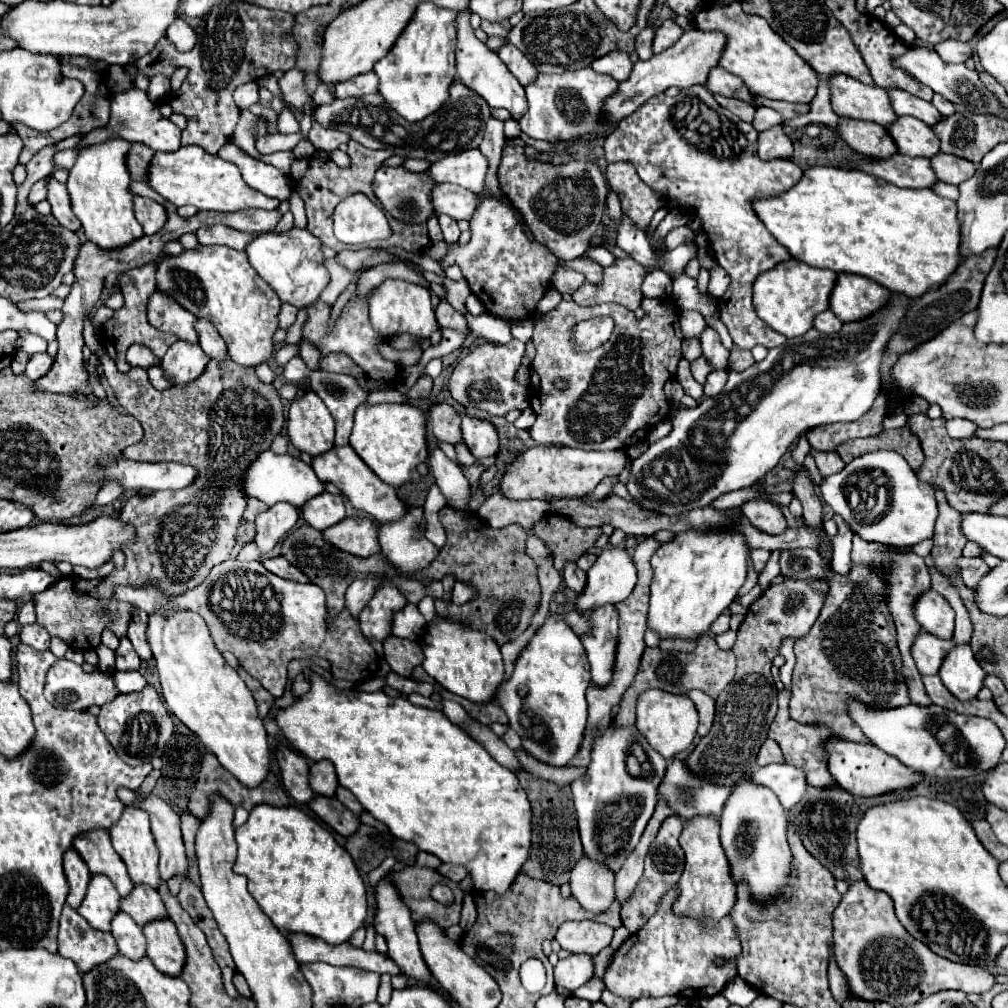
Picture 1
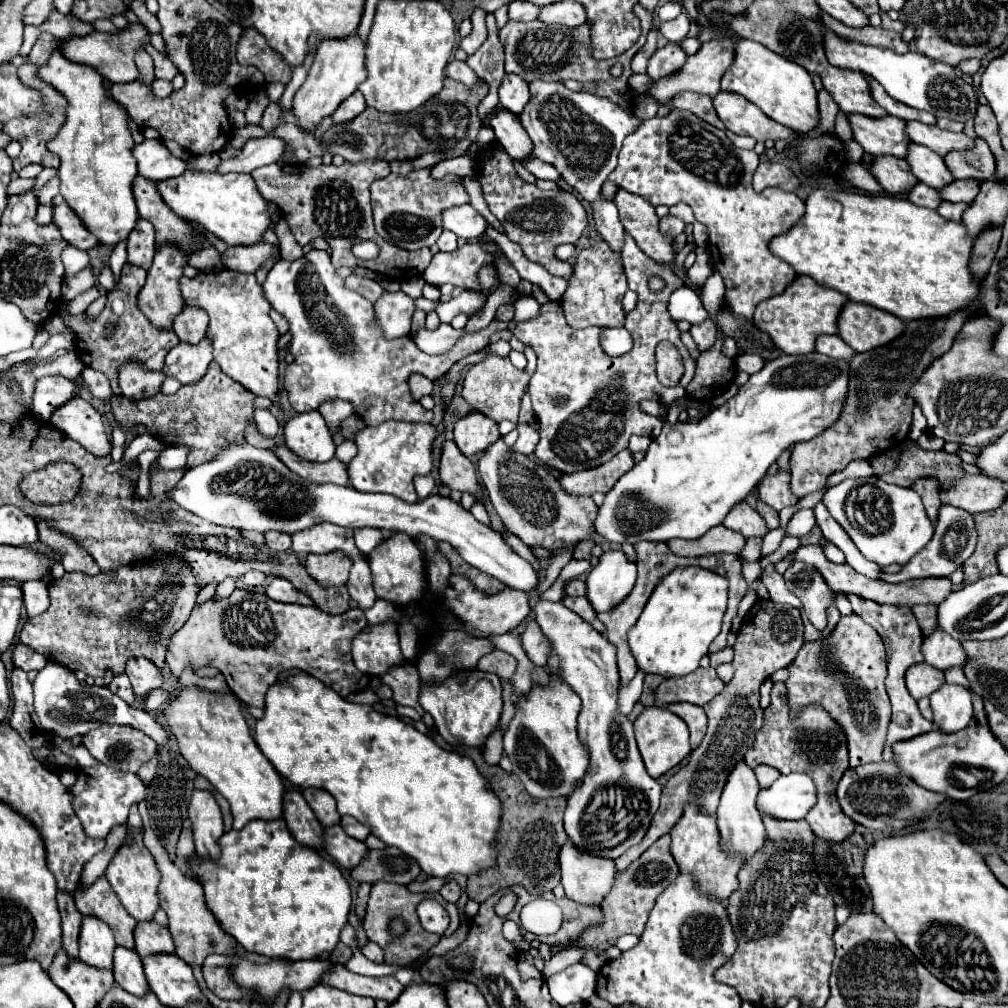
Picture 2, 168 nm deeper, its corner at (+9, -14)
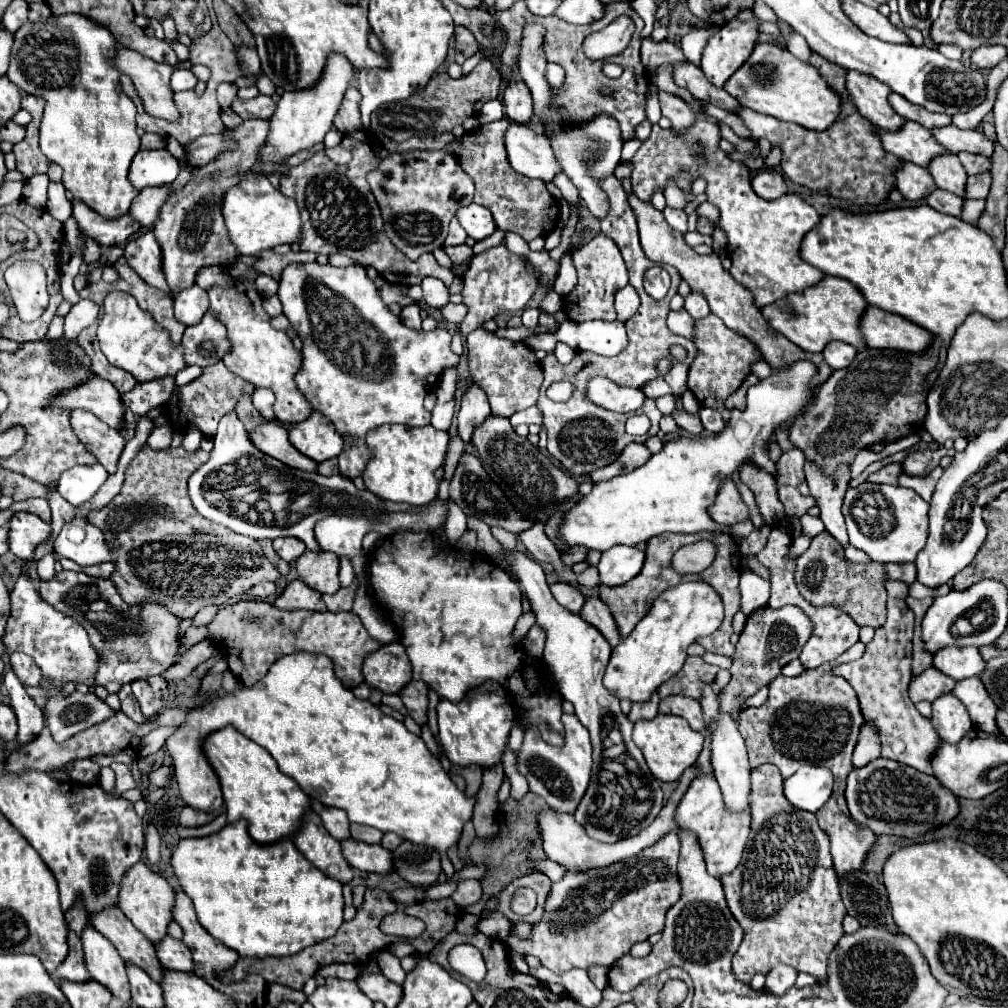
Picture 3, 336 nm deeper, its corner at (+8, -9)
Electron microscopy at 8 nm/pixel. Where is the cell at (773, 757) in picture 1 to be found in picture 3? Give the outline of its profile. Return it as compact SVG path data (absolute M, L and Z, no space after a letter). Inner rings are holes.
M758 766L752 772L752 830L738 868L720 878L726 902L738 924L744 928L744 940L734 954L732 968L738 980L750 982L754 974L768 974L776 964L788 964L796 972L810 972L818 982L826 982L828 956L844 936L842 920L846 906L840 896L838 876L830 856L830 838L820 830L814 814L790 806L782 792L784 778L776 766Z

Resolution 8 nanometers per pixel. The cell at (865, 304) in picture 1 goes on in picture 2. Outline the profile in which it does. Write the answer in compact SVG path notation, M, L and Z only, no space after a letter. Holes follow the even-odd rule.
M847 301L837 319L837 335L857 353L889 343L901 335L905 323L877 307Z

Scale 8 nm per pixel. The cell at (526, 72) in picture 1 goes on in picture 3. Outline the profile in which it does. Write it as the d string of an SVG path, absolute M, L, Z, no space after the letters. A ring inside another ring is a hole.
M510 82L504 92L506 116L516 124L528 124L534 118L530 90L524 82Z

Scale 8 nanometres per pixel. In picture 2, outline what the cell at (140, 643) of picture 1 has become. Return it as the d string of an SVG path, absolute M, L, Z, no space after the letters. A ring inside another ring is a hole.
M131 657L127 661L125 673L131 679L135 697L147 695L151 689L157 689L163 685L163 675L161 671L155 667L153 661L149 661L147 657Z

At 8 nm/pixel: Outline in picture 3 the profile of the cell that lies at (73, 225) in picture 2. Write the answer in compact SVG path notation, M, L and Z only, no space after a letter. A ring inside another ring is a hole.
M74 202L74 218L86 236L98 240L102 246L122 244L142 228L142 224L134 220L130 212L120 218L104 218L82 202Z

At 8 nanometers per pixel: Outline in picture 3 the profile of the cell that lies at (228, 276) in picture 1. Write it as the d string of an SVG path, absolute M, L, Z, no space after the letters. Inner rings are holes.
M238 278L230 288L208 290L210 310L228 328L228 338L232 342L232 352L226 354L224 366L256 388L270 388L276 394L276 418L282 422L298 424L312 414L310 402L296 388L294 376L302 368L302 352L298 352L286 332L278 332L270 326L270 316L262 308L262 298L252 280Z

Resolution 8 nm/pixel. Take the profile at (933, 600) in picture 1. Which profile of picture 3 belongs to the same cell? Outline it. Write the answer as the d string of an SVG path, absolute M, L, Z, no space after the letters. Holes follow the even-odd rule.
M946 648L934 656L934 668L960 682L964 678L980 676L986 668L986 662L982 660L978 648Z

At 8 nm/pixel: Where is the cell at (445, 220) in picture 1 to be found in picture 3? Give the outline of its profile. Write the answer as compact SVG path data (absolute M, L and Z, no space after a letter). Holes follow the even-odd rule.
M452 218L450 222L450 232L448 232L448 238L444 242L444 246L456 246L456 244L464 244L464 240L468 238L468 234L464 232L464 228L460 226L458 218Z

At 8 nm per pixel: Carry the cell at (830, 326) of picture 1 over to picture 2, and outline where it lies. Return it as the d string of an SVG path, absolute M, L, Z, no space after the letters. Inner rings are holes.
M821 335L821 337L817 337L815 351L823 353L823 355L831 355L833 359L849 359L853 355L853 349L839 335Z

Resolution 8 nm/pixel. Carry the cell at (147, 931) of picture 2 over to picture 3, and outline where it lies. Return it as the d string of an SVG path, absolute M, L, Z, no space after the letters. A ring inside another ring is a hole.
M168 936L166 942L162 942L162 946L156 946L156 952L158 952L158 960L162 962L166 970L176 970L176 972L186 972L186 974L194 972L192 952L184 942Z

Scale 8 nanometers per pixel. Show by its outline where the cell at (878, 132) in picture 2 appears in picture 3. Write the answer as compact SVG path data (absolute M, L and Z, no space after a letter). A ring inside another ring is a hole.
M906 122L902 130L898 132L884 132L880 130L882 144L888 152L894 152L894 156L902 158L904 162L914 162L918 166L928 166L932 160L940 154L948 154L936 138L920 124Z

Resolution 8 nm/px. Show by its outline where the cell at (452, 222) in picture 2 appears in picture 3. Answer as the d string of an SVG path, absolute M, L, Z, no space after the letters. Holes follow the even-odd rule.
M478 204L464 206L462 210L458 210L456 216L462 222L462 228L466 230L466 234L470 238L474 238L476 242L492 236L496 230L496 222L494 222L494 218L490 218L490 210L482 208Z

